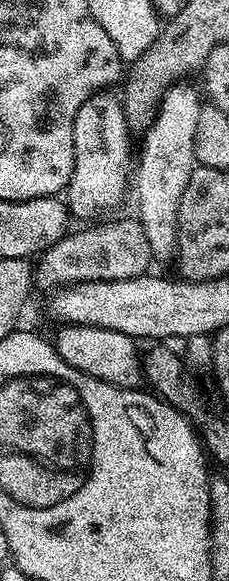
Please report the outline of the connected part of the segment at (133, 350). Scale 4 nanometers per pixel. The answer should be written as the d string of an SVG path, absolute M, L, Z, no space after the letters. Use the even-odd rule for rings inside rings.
M62 325L55 337L55 345L59 356L71 364L71 368L79 368L92 378L103 380L112 386L122 386L125 390L135 390L143 382L142 355L138 352L138 343L123 332L115 332L107 328L94 326Z

